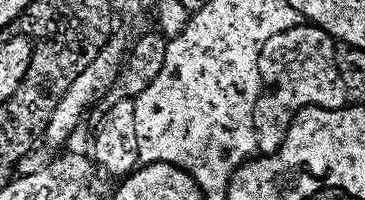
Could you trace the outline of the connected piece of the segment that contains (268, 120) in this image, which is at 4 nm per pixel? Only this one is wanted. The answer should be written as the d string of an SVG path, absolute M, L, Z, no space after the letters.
M300 22L273 38L264 42L264 50L260 50L258 69L262 88L256 98L256 106L252 110L252 130L256 146L268 146L268 154L275 152L284 142L288 127L288 115L297 114L302 108L341 108L347 103L346 94L342 91L342 83L338 81L338 71L334 62L336 41L330 33L319 28L317 24Z

